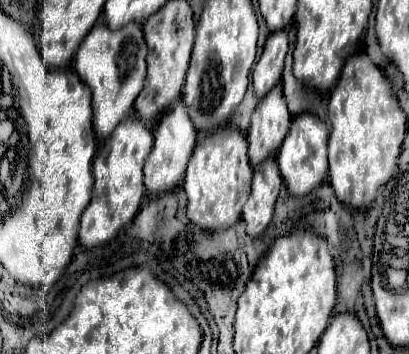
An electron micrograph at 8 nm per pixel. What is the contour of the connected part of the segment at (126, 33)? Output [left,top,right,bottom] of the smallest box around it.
[74,23,146,139]

